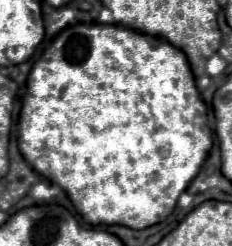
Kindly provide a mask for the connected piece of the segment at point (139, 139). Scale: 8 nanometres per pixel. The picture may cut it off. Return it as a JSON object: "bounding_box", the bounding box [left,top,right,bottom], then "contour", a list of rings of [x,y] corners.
{"bounding_box":[18,23,212,229],"contour":[[[84,23],[84,25],[66,27],[52,41],[52,45],[44,49],[42,57],[34,63],[28,75],[28,89],[22,103],[18,129],[20,129],[18,147],[22,157],[28,161],[28,165],[32,165],[34,171],[38,171],[40,175],[44,175],[46,179],[50,179],[52,183],[60,185],[66,191],[72,205],[88,225],[124,225],[130,229],[146,229],[150,225],[164,221],[174,211],[180,193],[186,191],[190,181],[198,175],[204,159],[212,149],[212,131],[206,119],[206,105],[200,99],[200,93],[194,83],[194,75],[188,69],[188,59],[184,57],[184,53],[180,53],[180,49],[176,49],[174,45],[158,37],[136,33],[122,25],[102,25],[102,23],[86,25]]]}

